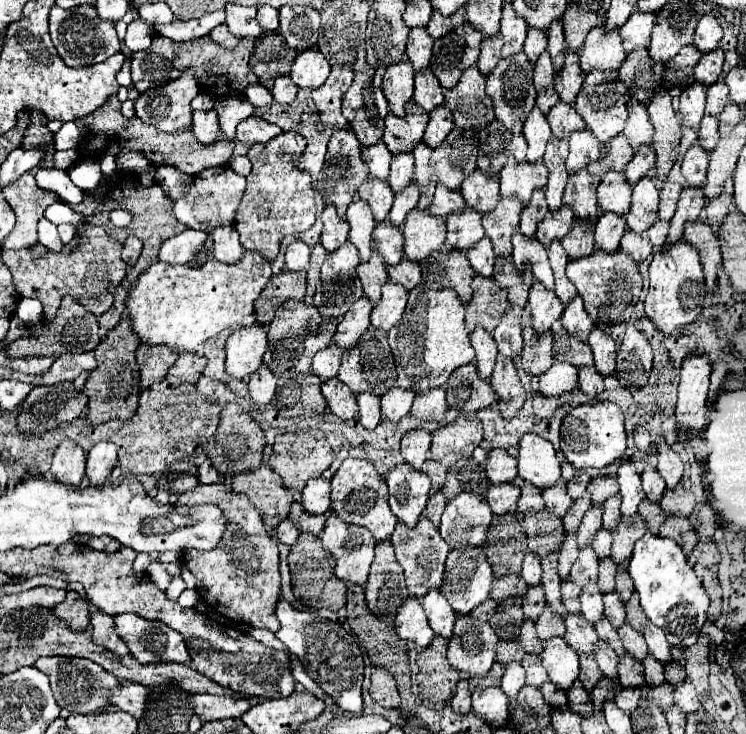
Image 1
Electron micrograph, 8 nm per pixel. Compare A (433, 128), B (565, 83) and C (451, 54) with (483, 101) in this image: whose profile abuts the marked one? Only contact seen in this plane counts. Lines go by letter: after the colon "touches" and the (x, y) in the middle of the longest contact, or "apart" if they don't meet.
A: touches (450, 113)
B: apart
C: touches (459, 77)

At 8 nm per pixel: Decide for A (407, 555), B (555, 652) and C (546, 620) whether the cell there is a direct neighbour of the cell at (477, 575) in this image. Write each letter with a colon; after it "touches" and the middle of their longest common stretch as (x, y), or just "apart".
A: touches (444, 567)
B: apart
C: apart

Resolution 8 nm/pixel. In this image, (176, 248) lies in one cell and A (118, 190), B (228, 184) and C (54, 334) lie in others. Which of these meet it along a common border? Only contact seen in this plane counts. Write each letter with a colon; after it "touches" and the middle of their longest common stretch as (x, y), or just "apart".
A: touches (166, 240)
B: touches (198, 230)
C: apart

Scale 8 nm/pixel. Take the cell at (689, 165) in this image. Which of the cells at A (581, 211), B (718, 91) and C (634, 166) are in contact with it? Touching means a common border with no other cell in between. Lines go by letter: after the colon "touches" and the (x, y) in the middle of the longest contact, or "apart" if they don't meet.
A: apart
B: apart
C: apart

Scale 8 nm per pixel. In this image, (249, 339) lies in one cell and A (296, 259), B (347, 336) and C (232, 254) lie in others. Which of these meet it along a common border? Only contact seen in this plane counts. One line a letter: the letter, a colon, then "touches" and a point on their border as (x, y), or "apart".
A: apart
B: apart
C: apart

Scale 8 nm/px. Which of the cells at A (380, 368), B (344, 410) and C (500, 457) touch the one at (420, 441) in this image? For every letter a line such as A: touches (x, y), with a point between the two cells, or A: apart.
A: apart
B: apart
C: apart

